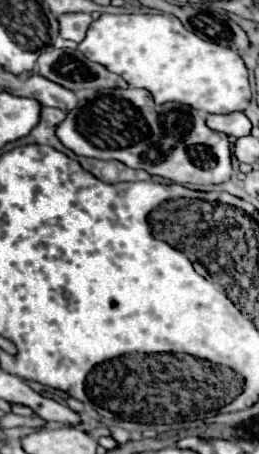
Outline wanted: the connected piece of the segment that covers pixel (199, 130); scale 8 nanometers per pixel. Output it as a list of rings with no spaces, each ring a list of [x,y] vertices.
[[[140,88],[112,90],[92,102],[80,100],[56,134],[78,156],[118,160],[176,184],[222,184],[232,176],[232,152],[226,134],[210,130],[200,110],[176,102],[158,106],[148,90]]]

